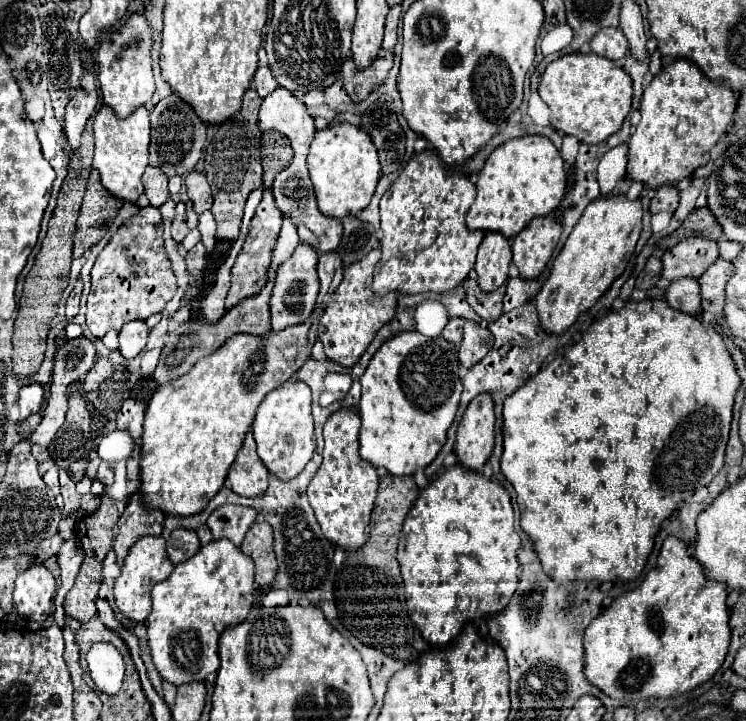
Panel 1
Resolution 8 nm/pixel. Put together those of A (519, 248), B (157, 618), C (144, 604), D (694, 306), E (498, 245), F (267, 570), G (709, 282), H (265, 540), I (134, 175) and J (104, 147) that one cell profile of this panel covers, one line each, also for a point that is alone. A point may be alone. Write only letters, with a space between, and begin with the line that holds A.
A
B
C
D
E
F H
G
I J

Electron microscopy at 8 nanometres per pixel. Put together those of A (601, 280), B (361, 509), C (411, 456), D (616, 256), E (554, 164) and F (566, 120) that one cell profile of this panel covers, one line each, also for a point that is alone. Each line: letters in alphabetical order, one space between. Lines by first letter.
A D
B
C
E
F

